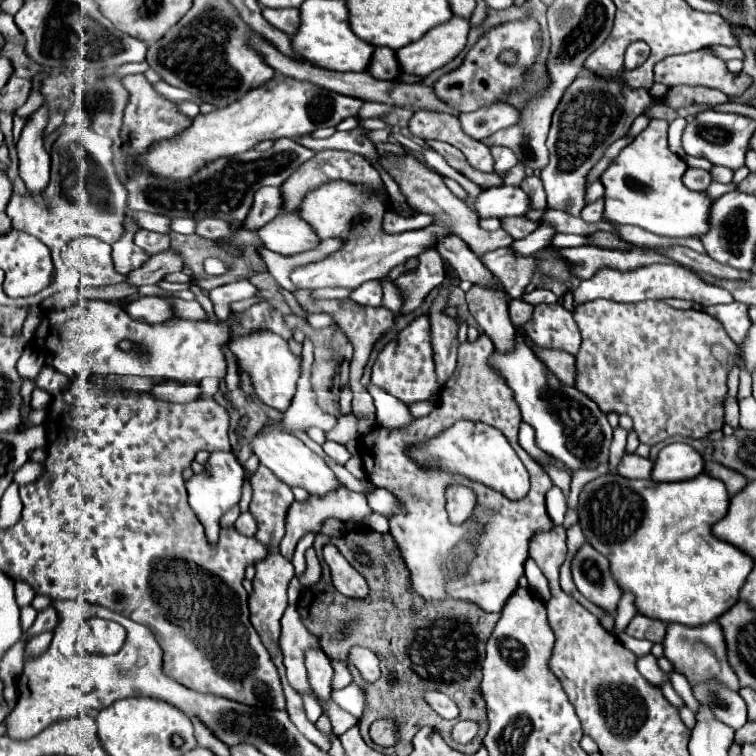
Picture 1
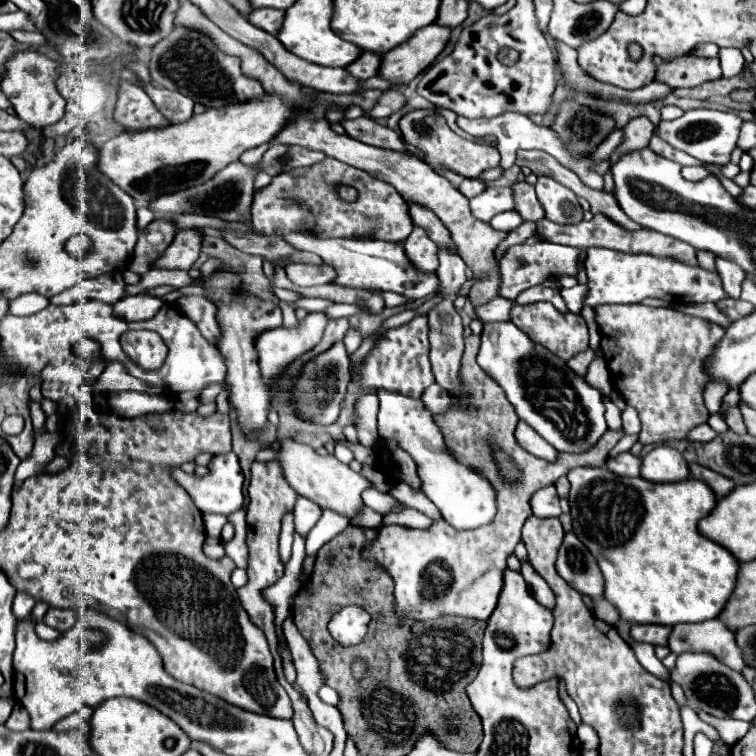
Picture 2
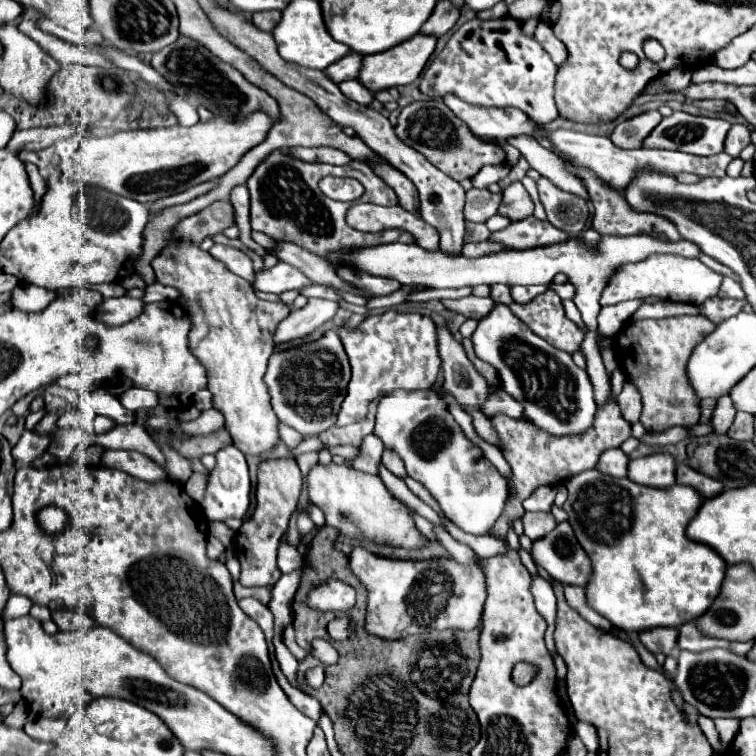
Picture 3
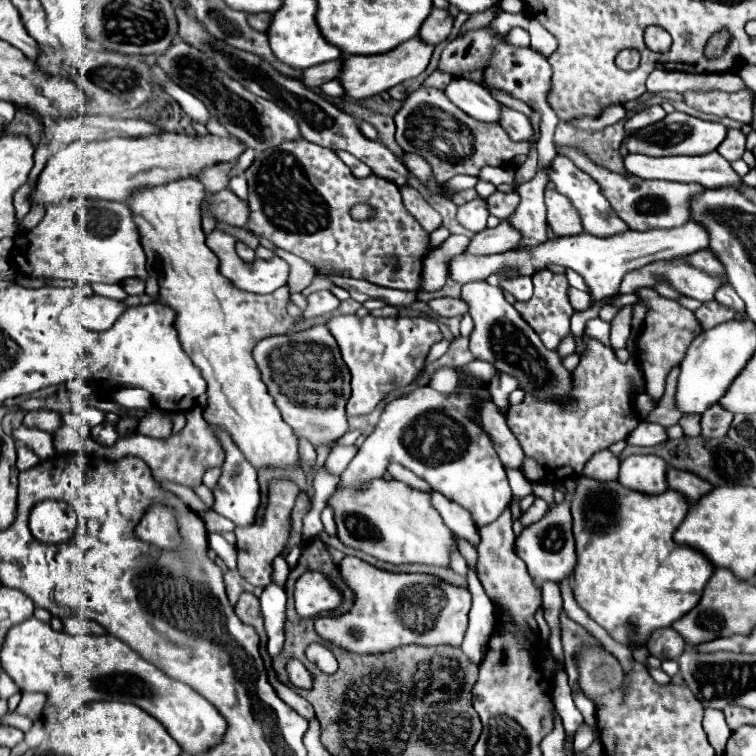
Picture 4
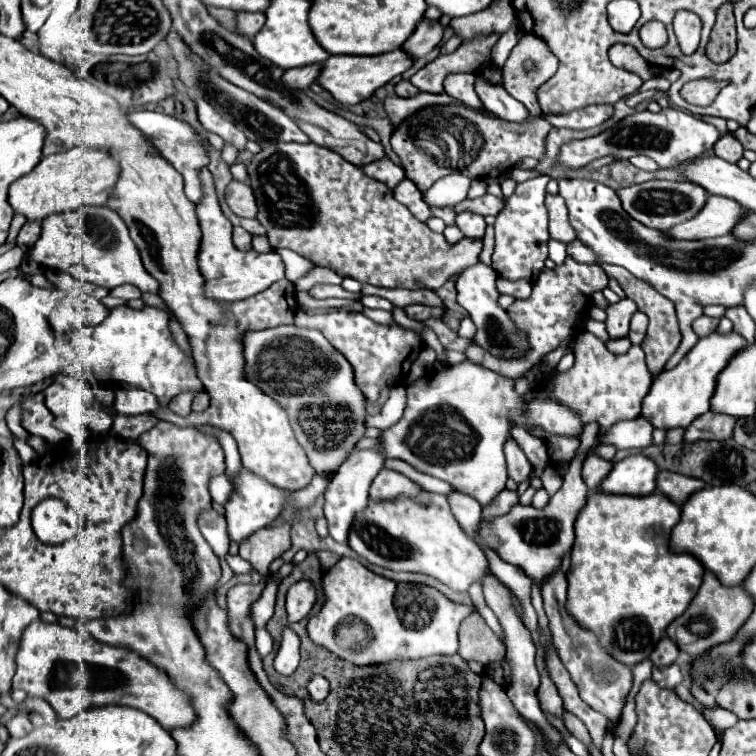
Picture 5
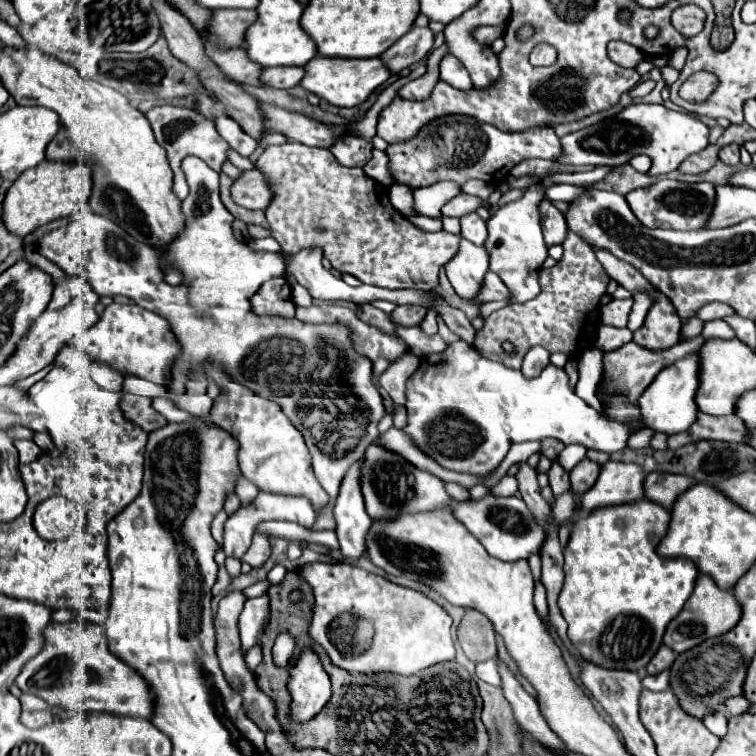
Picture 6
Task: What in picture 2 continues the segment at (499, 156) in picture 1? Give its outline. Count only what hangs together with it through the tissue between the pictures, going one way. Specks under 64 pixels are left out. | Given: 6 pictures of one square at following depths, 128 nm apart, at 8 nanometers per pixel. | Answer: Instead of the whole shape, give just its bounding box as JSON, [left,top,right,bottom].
[458,112,624,190]

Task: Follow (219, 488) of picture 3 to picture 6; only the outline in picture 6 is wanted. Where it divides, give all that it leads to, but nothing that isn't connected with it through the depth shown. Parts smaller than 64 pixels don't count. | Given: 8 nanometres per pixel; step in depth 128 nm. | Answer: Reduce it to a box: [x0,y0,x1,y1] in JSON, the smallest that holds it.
[224,492,316,558]

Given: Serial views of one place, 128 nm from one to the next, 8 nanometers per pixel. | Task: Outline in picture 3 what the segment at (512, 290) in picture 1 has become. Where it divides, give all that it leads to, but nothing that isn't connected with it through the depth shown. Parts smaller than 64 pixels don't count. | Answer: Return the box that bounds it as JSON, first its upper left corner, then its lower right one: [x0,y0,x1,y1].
[490,284,510,304]

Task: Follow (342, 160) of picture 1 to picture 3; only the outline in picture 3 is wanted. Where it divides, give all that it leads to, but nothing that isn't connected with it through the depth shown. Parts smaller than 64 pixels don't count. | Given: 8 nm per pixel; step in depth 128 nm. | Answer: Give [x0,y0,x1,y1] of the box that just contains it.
[248,152,414,256]

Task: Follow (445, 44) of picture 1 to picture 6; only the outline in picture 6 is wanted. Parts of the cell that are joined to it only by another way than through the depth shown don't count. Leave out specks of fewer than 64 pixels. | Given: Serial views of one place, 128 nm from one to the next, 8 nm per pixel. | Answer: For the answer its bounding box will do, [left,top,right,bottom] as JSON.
[302,56,392,108]

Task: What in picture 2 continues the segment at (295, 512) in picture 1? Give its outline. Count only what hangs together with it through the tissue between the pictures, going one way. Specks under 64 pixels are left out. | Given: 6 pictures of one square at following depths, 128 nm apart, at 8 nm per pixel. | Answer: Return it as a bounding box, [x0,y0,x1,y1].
[280,506,382,564]

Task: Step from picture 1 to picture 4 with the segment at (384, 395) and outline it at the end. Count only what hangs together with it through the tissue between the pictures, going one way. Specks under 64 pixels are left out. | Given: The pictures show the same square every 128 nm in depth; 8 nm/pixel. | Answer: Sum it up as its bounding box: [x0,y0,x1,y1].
[340,386,512,528]

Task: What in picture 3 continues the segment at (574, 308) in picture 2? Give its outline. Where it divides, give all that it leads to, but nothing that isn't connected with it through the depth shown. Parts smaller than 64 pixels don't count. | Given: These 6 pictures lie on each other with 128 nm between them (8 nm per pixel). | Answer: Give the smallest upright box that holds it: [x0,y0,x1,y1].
[328,234,700,404]

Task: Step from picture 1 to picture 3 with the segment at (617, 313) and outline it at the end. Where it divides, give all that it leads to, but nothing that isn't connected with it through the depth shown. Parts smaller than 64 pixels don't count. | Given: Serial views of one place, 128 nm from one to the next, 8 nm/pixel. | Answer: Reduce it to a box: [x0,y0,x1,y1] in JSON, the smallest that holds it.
[612,316,716,432]

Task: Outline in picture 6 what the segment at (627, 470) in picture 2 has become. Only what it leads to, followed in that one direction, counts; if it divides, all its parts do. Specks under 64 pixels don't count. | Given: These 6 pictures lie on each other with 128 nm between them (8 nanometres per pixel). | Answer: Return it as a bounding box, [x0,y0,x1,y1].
[570,458,600,496]

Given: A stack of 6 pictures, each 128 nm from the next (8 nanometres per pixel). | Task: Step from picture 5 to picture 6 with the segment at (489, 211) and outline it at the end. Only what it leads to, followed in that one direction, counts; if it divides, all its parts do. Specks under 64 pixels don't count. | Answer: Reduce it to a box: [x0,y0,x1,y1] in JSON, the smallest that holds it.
[442,194,482,216]

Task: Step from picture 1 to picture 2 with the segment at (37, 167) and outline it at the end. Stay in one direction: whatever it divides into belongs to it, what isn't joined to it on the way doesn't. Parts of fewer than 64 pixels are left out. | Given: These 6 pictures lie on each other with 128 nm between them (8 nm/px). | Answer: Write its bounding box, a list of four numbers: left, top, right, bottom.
[2,50,66,130]

